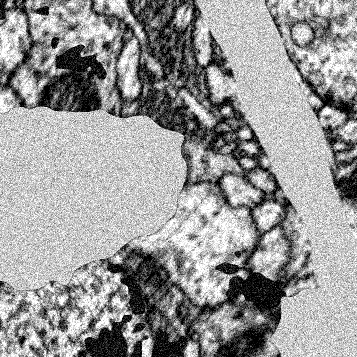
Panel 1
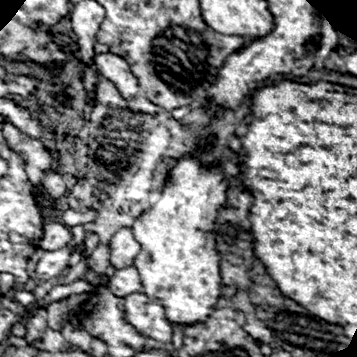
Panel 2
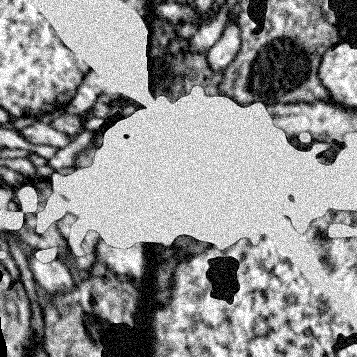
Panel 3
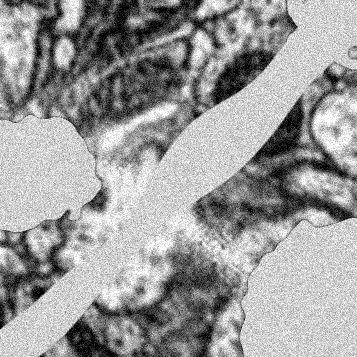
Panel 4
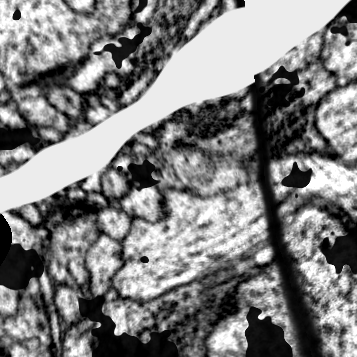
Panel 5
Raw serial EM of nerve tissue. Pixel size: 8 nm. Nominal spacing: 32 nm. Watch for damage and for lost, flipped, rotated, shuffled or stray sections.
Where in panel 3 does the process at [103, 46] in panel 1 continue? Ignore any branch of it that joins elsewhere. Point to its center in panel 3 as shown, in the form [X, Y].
[282, 36]

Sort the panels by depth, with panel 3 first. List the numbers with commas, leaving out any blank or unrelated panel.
3, 5, 1, 2, 4

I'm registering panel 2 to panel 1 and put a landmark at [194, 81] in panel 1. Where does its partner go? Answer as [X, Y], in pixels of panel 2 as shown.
[63, 141]

